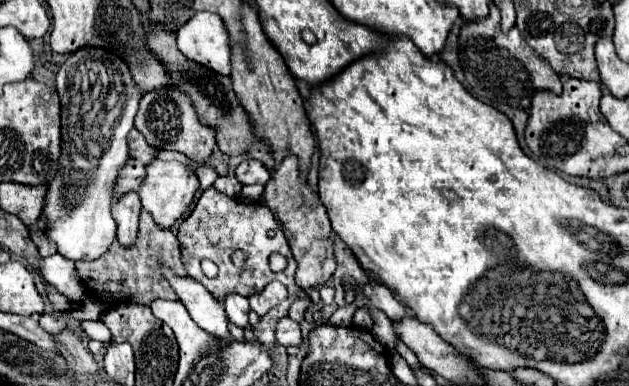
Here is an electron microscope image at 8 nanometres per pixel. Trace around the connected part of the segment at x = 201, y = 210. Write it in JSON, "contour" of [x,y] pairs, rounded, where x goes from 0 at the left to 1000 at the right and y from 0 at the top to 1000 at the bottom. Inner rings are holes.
{"contour":[[[340,482],[328,487],[312,528],[312,539],[305,544],[305,554],[286,580],[283,591],[283,622],[286,622],[286,648],[289,648],[289,679],[293,679],[293,694],[296,705],[312,720],[315,731],[321,731],[347,777],[356,777],[359,762],[385,762],[385,767],[401,767],[401,762],[410,762],[423,746],[426,731],[432,725],[445,725],[455,746],[458,746],[458,772],[452,782],[445,782],[442,793],[436,793],[429,808],[426,808],[426,829],[423,829],[423,886],[413,886],[417,896],[423,902],[436,902],[442,896],[439,886],[439,839],[448,819],[458,819],[458,803],[464,793],[464,782],[474,772],[474,767],[490,767],[483,746],[474,746],[471,725],[467,725],[467,710],[471,710],[471,674],[461,653],[461,637],[455,627],[455,617],[448,611],[448,596],[445,596],[445,580],[436,570],[432,549],[413,528],[413,523],[388,523],[382,513],[366,513],[359,508],[356,497],[343,492]],[[426,596],[436,596],[439,611],[429,617],[423,601]],[[372,648],[388,648],[394,658],[391,679],[385,694],[372,689],[366,663]],[[432,653],[445,653],[458,668],[458,689],[452,705],[445,710],[436,710],[429,694],[426,694],[426,663]],[[321,674],[337,674],[343,689],[347,689],[347,715],[343,720],[328,720],[318,684]]]}

